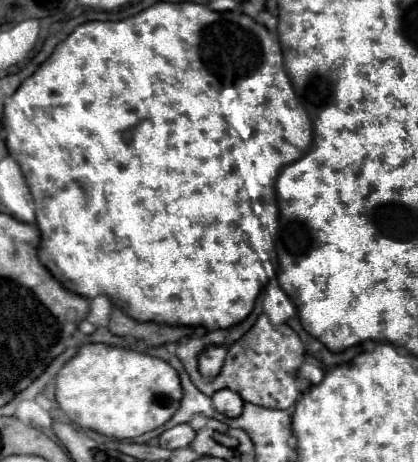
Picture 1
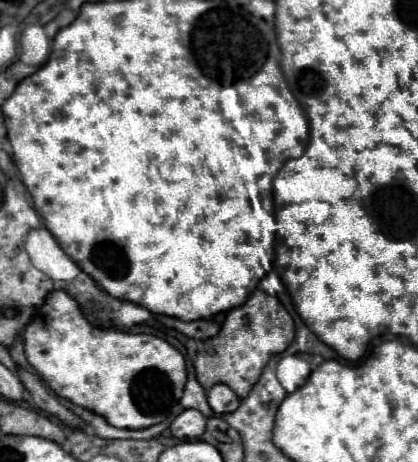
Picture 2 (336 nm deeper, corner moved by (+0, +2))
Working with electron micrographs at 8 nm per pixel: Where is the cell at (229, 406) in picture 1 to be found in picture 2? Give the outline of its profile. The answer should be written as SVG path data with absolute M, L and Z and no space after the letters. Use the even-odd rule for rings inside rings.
M220 383L220 385L214 385L212 389L208 389L208 403L214 409L214 413L222 415L222 413L236 411L240 405L240 399L230 387Z

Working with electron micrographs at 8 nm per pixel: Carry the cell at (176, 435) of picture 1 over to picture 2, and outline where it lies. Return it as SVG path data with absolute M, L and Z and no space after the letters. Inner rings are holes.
M184 409L170 425L176 439L198 439L204 433L206 417L196 409Z

